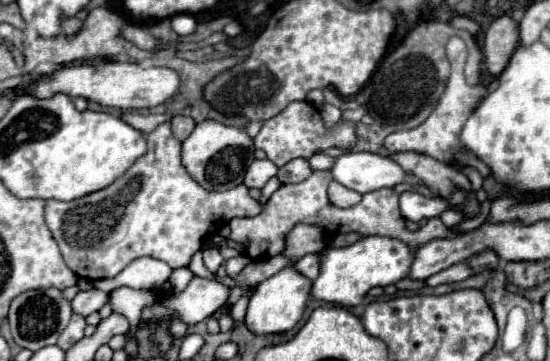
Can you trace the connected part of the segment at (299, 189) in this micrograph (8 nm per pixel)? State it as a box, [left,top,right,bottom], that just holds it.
[229,172,463,260]

